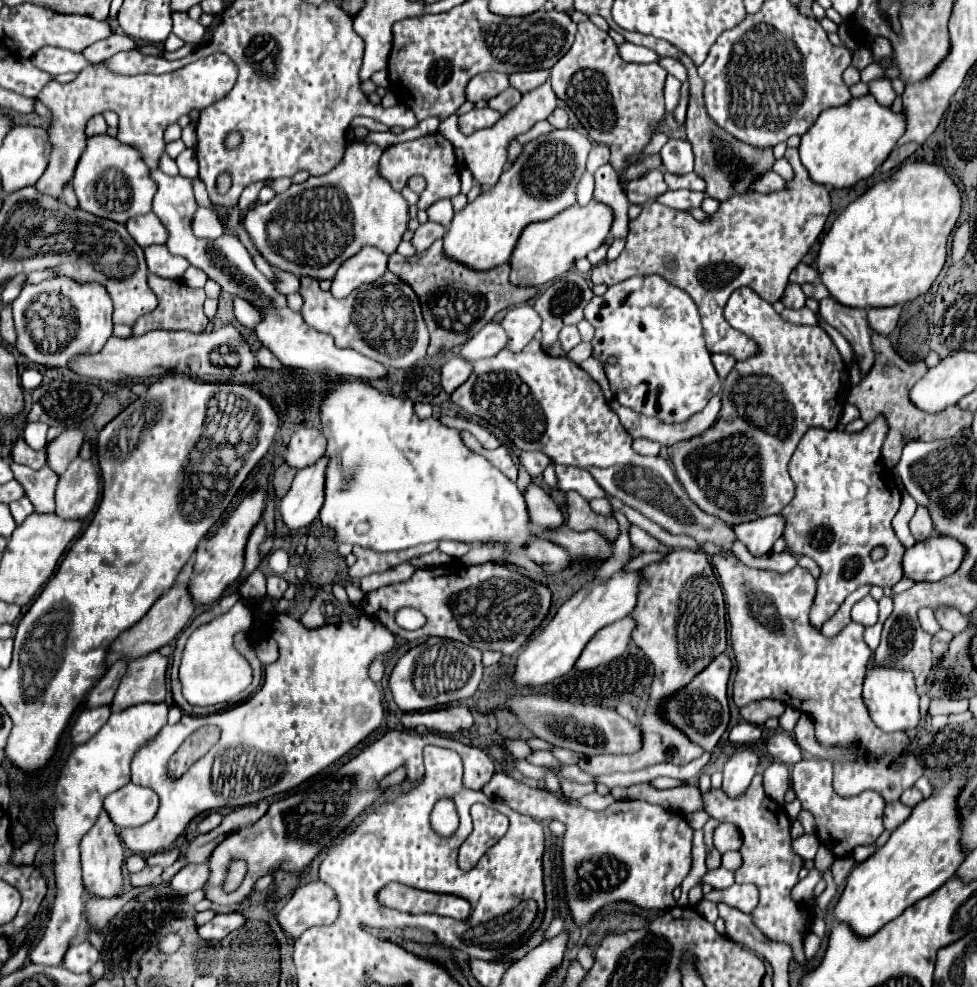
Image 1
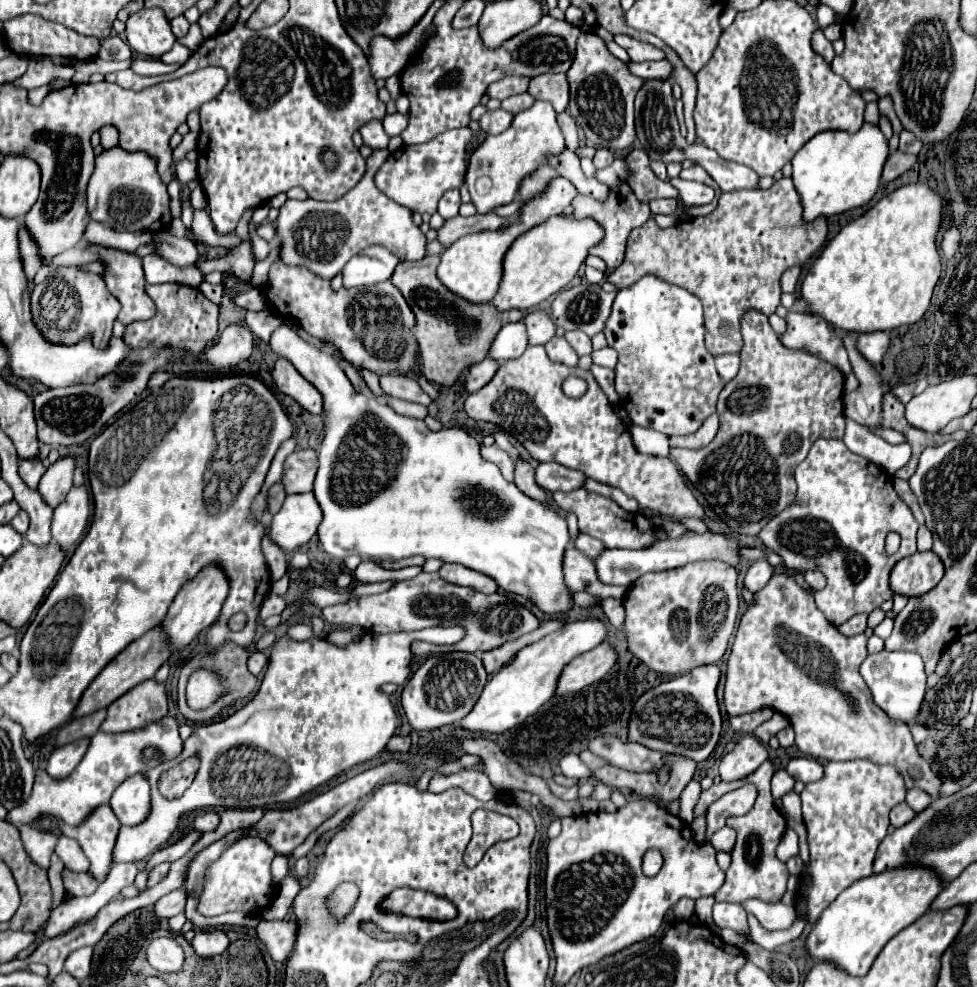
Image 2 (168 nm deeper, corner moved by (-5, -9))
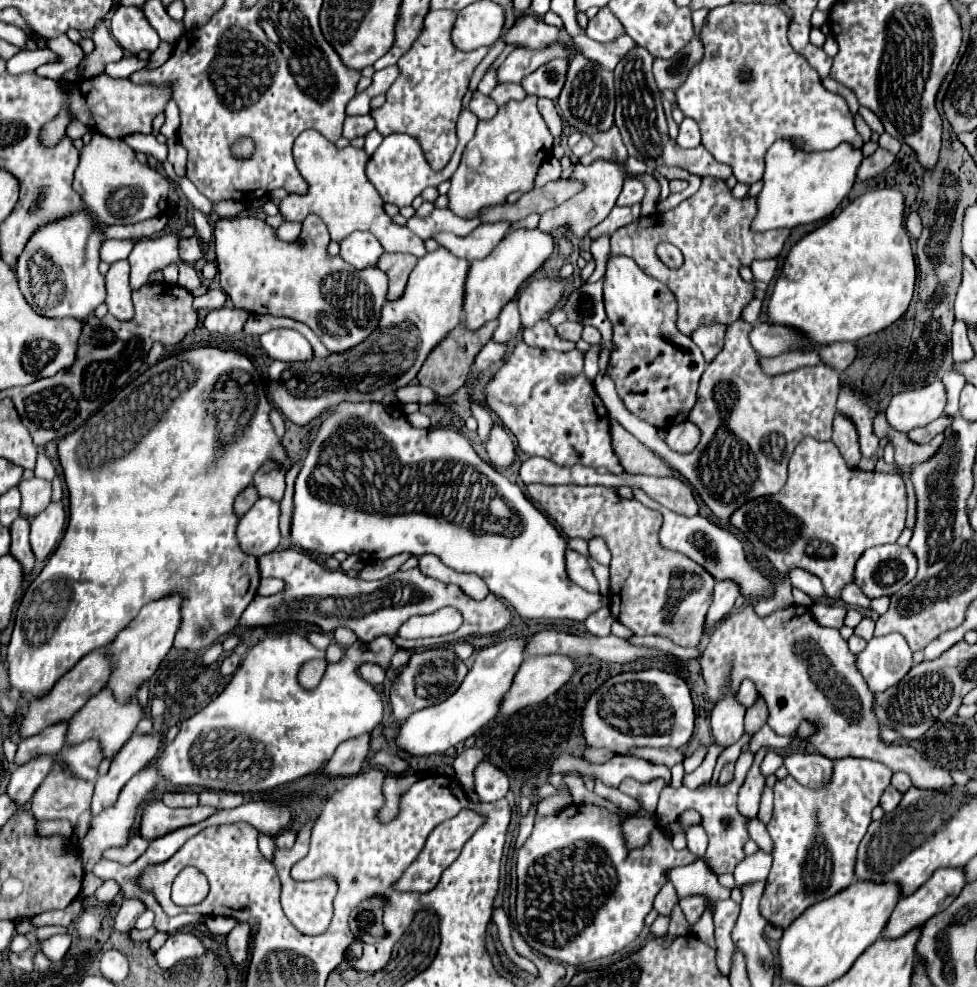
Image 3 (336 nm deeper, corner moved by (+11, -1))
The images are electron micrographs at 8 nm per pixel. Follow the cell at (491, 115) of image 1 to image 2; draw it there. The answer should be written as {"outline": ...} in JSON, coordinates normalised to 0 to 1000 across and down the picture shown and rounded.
{"outline":[[[508,110],[508,112],[497,112],[491,121],[491,133],[497,137],[510,137],[514,133],[518,133],[524,125],[524,117],[518,114],[516,110]]]}

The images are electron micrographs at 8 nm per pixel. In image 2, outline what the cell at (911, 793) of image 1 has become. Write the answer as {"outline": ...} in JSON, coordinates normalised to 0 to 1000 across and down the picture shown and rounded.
{"outline":[[[931,799],[931,801],[927,803],[927,814],[929,814],[938,824],[946,822],[946,820],[952,816],[952,812],[954,812],[954,807],[952,807],[950,803],[942,801],[942,799]]]}

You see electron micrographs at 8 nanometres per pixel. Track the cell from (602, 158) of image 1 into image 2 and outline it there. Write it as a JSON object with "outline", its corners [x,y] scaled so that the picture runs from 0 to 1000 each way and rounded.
{"outline":[[[612,151],[610,157],[608,157],[608,169],[610,169],[610,171],[622,169],[626,163],[628,163],[628,155],[622,153],[622,151]]]}

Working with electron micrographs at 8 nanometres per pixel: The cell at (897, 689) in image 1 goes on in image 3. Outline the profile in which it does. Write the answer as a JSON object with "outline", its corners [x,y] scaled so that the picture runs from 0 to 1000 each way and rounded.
{"outline":[[[921,641],[895,645],[878,664],[878,678],[893,702],[917,694],[933,676],[933,660]]]}

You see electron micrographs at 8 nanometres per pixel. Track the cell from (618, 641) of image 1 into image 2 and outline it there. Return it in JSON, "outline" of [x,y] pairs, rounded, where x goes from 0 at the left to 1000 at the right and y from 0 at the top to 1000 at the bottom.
{"outline":[[[618,649],[610,658],[596,662],[594,666],[590,666],[588,670],[583,670],[577,676],[569,702],[571,704],[590,702],[600,694],[614,690],[631,672],[633,672],[633,662],[628,658],[628,653]]]}

